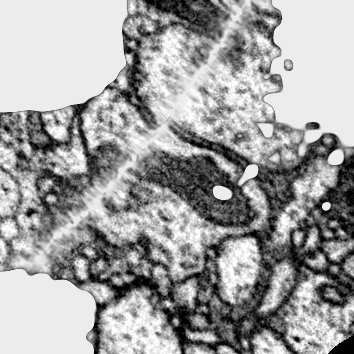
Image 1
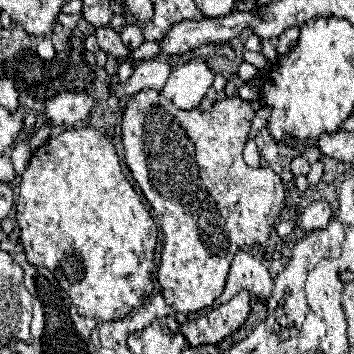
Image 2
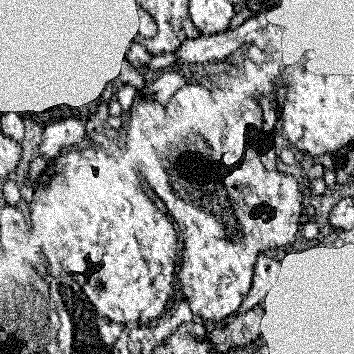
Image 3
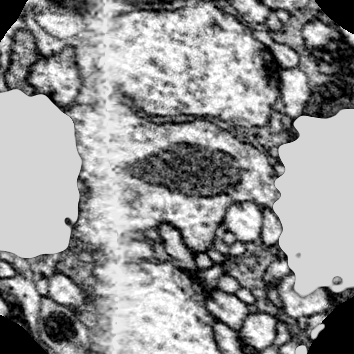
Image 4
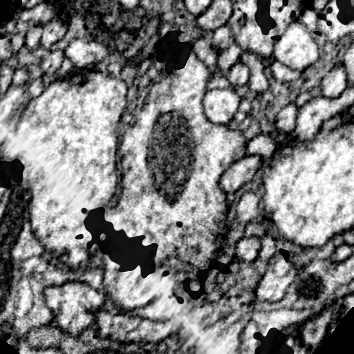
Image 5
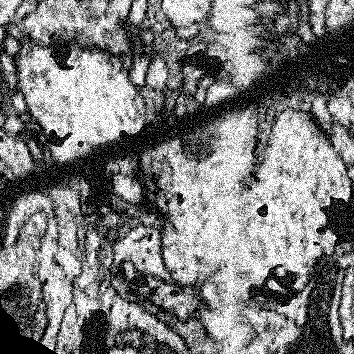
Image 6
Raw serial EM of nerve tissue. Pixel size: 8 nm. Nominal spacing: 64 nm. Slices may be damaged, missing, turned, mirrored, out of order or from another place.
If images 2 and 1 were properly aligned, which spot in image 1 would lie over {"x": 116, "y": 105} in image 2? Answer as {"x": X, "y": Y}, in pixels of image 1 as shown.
{"x": 285, "y": 200}

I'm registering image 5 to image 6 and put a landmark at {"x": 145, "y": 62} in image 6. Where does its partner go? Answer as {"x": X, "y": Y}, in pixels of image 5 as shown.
{"x": 302, "y": 117}

